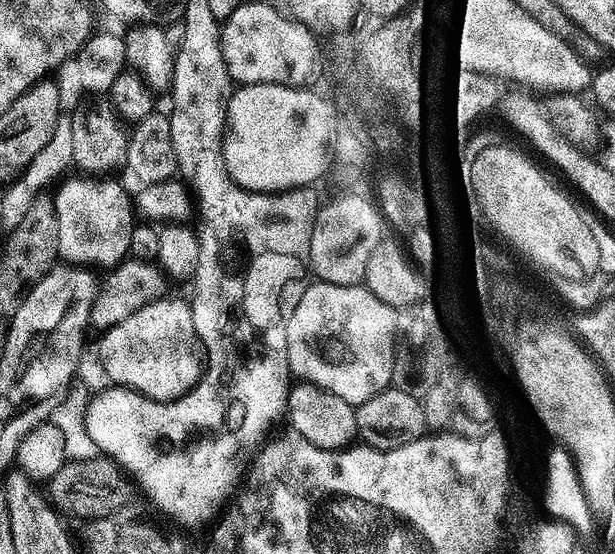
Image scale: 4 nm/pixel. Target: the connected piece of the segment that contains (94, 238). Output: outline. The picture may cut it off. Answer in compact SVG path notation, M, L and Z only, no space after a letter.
M76 176L61 181L54 190L58 216L58 255L65 263L81 268L111 268L129 257L130 232L134 225L133 201L108 176Z

